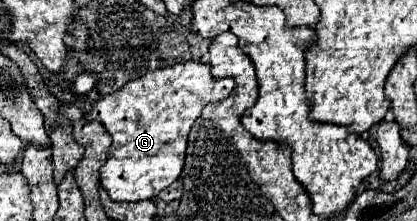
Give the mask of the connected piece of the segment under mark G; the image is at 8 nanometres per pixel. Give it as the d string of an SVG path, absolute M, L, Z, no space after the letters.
M182 62L148 72L120 90L102 96L90 110L88 120L98 120L112 136L111 157L100 168L100 184L108 196L126 202L148 200L178 180L192 124L206 104L226 98L232 88L234 80L216 80L208 64Z

